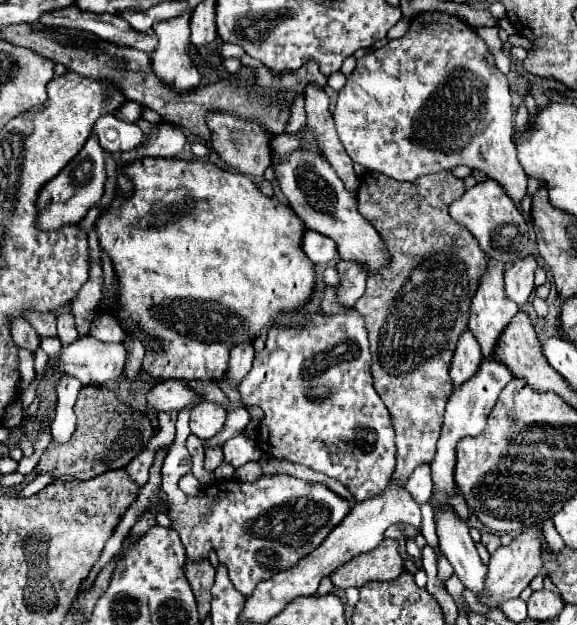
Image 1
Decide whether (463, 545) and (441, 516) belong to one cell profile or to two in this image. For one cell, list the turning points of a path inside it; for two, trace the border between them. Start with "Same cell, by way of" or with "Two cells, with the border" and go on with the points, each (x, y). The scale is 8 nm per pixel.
Same cell, by way of (447, 533)

